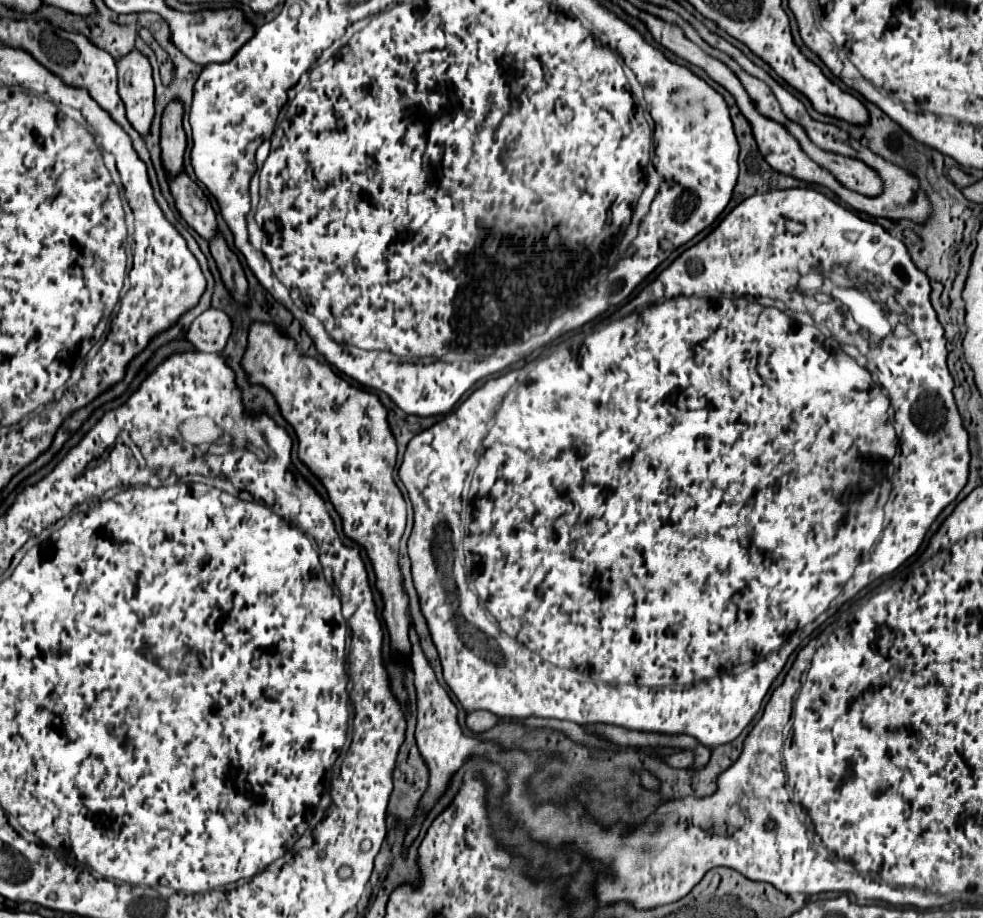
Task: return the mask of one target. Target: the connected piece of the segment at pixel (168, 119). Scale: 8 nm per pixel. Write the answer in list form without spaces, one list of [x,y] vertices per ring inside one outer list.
[[[173,101],[165,107],[161,121],[161,161],[169,177],[177,177],[183,171],[183,153],[187,147],[185,131],[181,125],[183,107],[179,101]]]

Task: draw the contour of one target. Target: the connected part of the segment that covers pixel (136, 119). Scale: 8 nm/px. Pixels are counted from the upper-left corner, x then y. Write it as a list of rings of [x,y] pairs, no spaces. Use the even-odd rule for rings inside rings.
[[[131,51],[127,57],[117,61],[117,69],[119,95],[125,103],[127,119],[141,137],[147,137],[155,117],[155,87],[151,65],[139,51]]]

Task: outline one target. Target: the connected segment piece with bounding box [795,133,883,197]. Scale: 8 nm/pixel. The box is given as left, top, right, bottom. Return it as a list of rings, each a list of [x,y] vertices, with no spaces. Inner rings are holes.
[[[797,133],[795,139],[803,147],[803,151],[809,153],[809,157],[813,161],[827,167],[845,187],[849,187],[857,193],[863,193],[867,197],[877,197],[883,193],[881,177],[875,173],[875,169],[865,165],[861,159],[821,151],[821,147],[817,147],[817,145],[813,145],[813,141],[809,141],[807,133]]]

